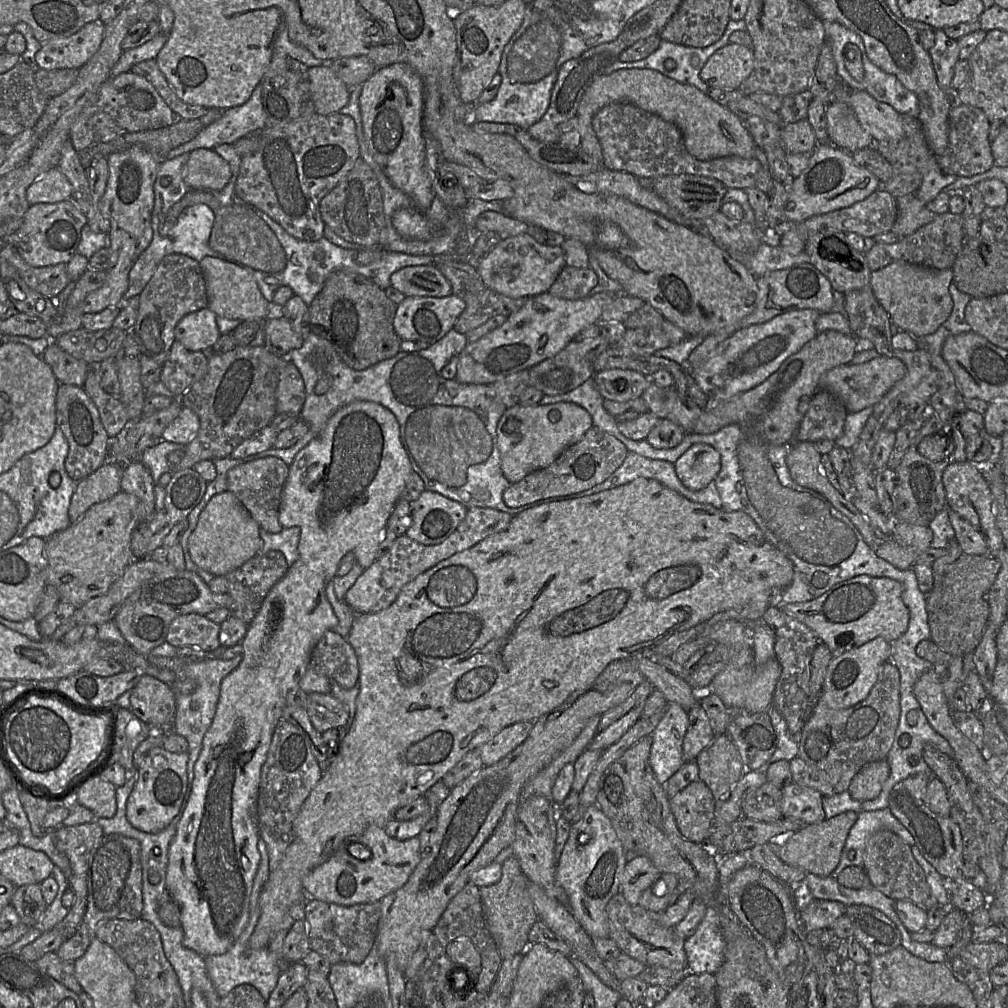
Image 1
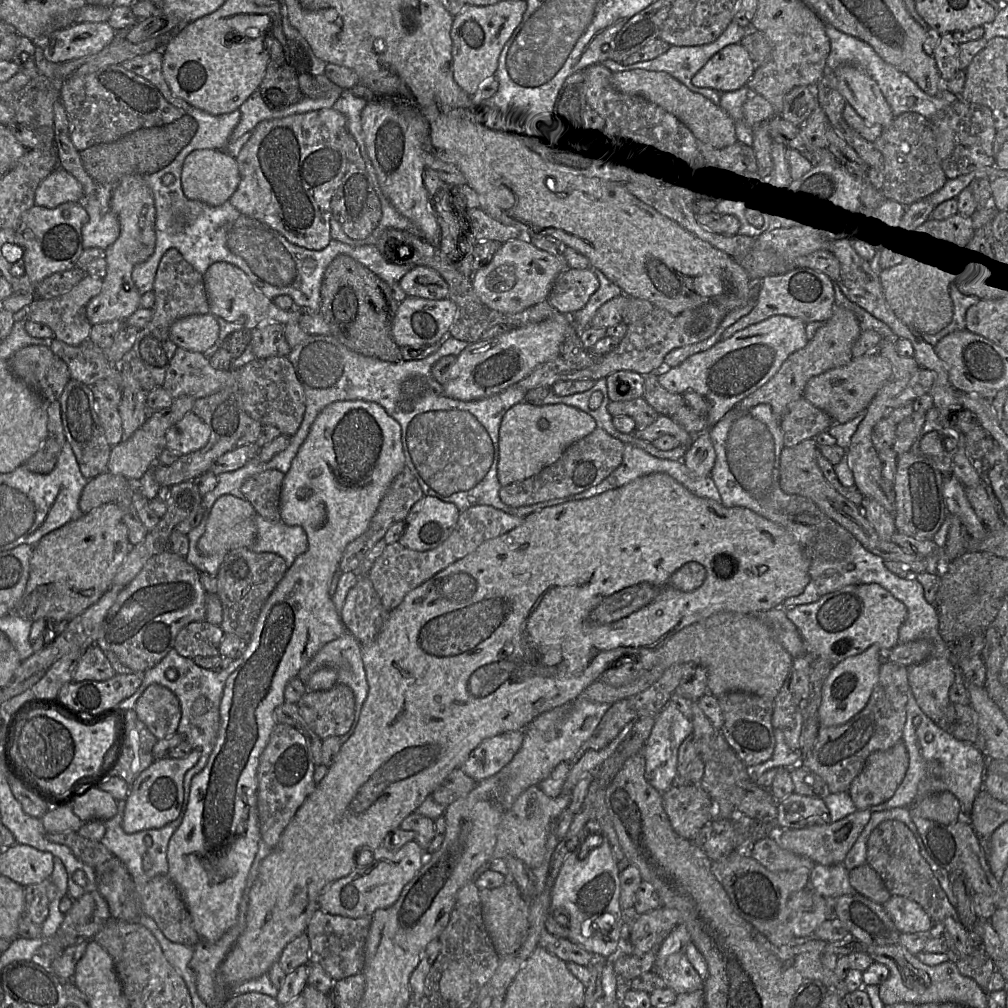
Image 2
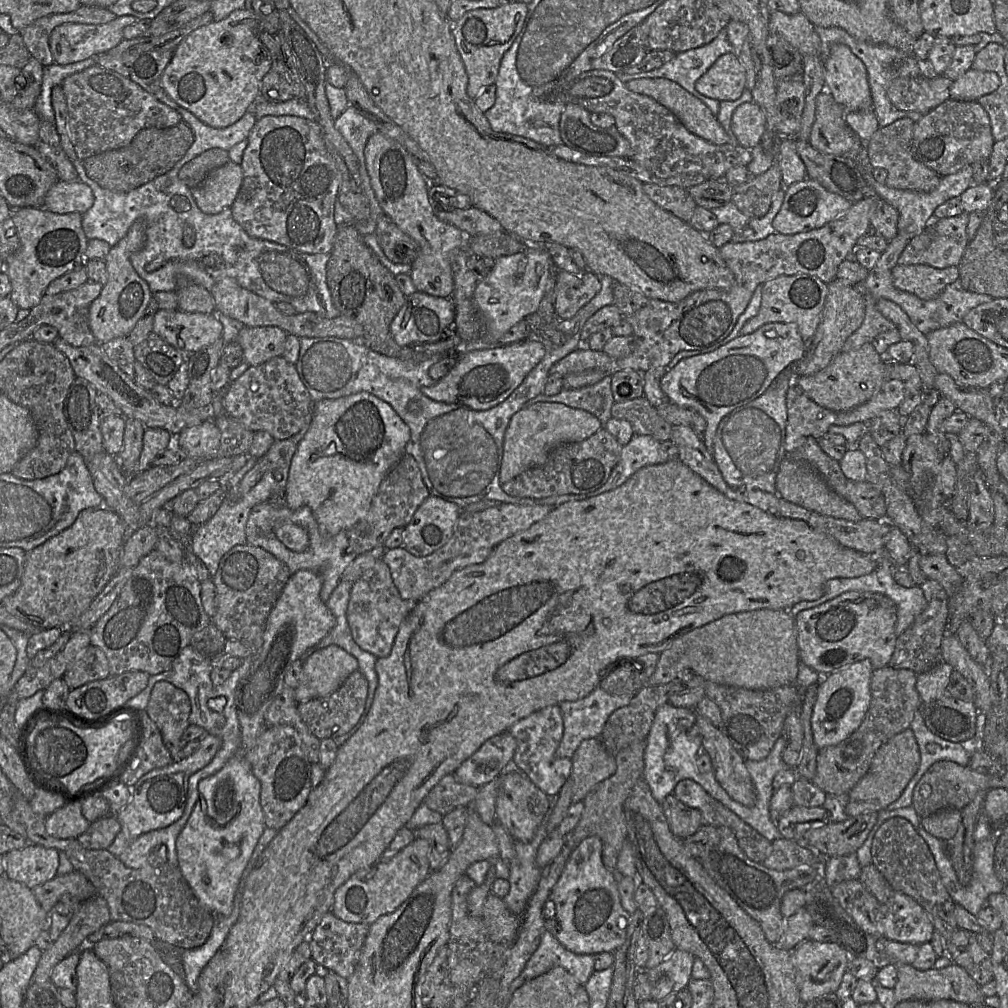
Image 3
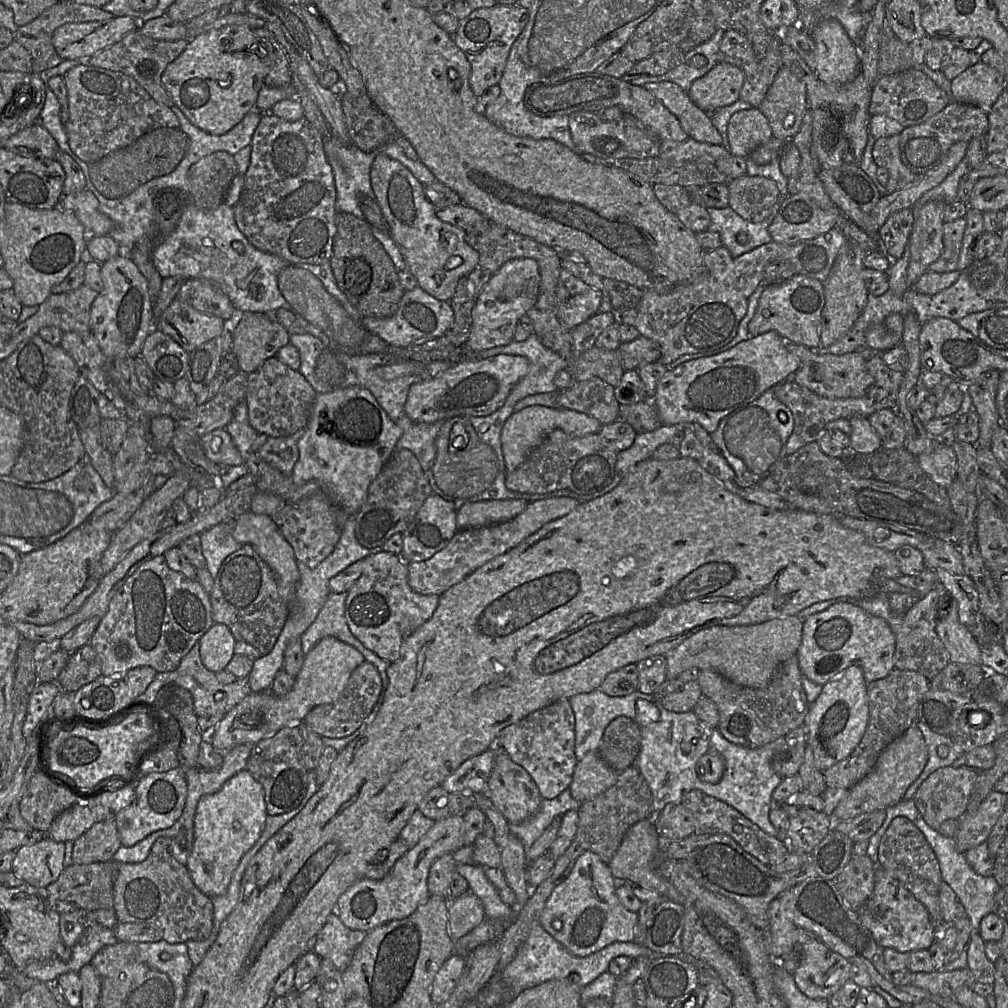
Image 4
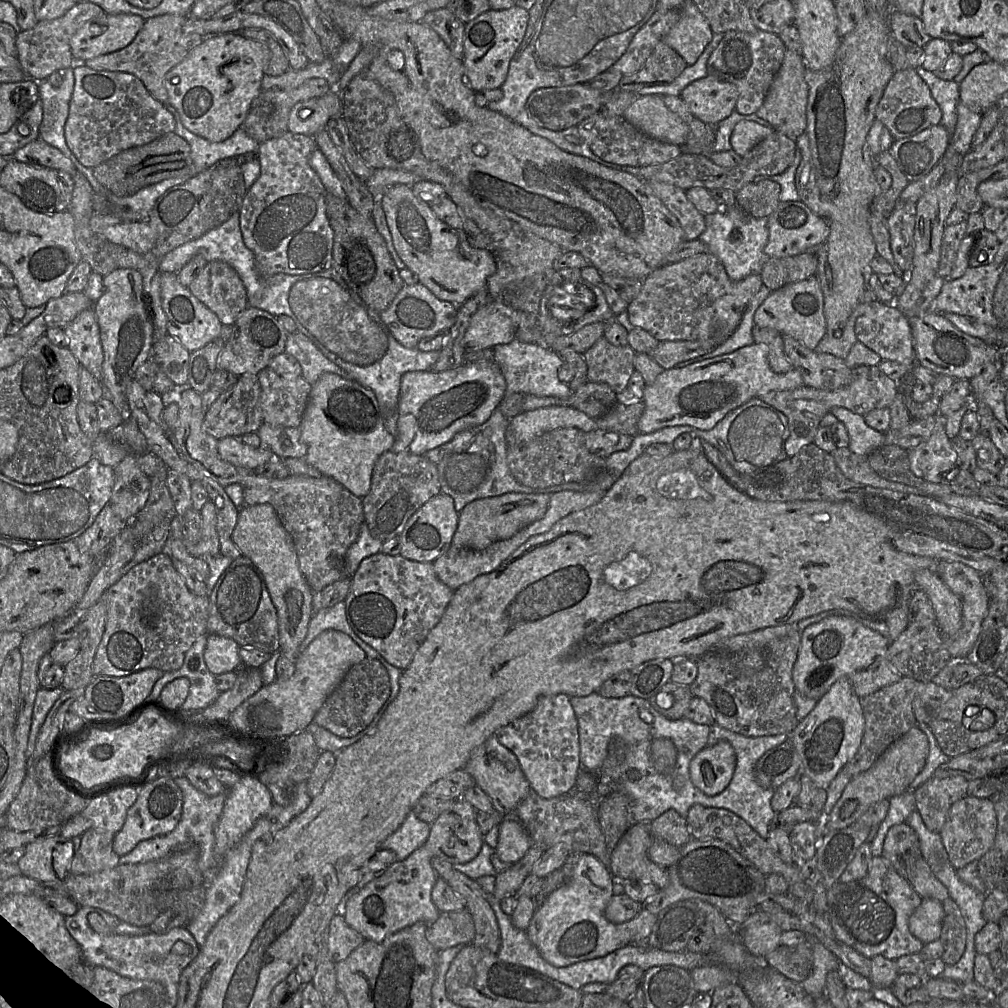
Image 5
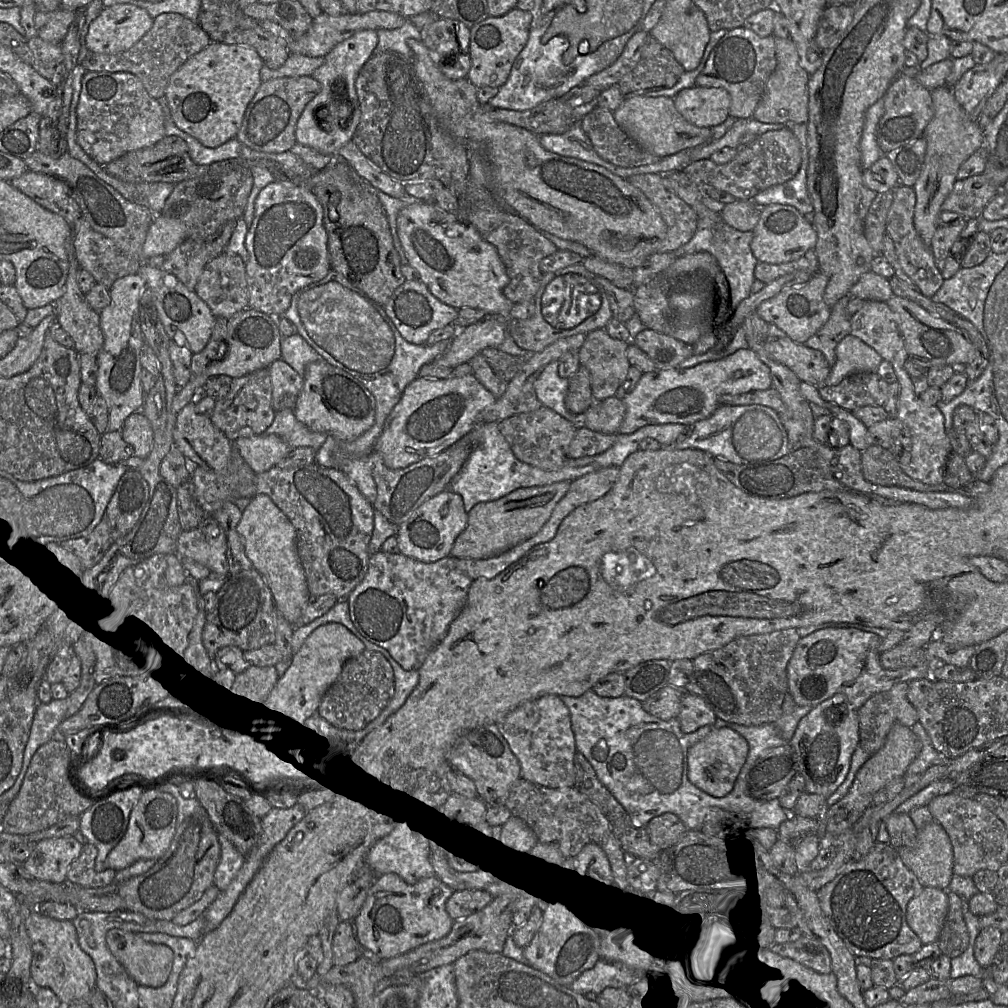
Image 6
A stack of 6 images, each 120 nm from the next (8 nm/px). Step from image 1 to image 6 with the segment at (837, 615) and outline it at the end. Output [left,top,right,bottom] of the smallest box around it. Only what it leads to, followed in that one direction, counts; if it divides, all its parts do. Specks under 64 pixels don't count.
[787,626,927,711]

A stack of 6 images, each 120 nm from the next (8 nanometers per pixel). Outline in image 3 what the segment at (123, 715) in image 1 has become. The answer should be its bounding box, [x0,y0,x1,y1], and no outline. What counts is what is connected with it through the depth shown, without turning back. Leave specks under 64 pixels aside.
[121,711,174,787]

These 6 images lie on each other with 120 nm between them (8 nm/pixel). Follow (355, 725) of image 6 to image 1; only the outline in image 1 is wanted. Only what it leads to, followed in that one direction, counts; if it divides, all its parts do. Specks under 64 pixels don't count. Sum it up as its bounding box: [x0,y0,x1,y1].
[305,693,348,733]

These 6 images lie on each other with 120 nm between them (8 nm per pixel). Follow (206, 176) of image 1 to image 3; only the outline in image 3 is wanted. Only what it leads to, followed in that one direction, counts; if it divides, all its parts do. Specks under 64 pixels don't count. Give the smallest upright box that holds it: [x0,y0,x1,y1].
[192,161,243,214]

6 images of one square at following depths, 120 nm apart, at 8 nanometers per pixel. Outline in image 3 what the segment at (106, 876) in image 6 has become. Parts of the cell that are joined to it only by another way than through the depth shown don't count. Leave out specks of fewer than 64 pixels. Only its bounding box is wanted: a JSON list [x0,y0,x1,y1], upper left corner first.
[77,814,121,849]

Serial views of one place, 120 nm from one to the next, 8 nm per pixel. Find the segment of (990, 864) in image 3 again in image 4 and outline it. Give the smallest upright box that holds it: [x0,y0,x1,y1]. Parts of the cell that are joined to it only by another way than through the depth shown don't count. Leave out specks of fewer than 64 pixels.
[866,799,1001,933]

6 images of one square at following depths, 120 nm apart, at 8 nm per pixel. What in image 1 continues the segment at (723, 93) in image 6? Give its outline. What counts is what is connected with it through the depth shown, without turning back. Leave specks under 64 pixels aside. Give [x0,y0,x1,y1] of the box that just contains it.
[700,43,754,90]

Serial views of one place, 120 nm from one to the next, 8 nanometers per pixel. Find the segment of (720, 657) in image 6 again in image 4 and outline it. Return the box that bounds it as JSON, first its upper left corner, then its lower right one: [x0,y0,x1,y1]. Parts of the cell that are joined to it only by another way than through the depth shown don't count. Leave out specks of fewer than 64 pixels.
[697,656,811,748]

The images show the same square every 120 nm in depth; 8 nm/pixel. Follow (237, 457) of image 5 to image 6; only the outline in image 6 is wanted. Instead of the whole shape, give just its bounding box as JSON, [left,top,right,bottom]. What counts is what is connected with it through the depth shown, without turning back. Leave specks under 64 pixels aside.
[232,434,292,474]

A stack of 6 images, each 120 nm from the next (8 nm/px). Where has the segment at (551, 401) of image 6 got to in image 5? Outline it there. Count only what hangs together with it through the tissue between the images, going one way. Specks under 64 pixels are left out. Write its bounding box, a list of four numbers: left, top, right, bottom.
[493,338,571,401]

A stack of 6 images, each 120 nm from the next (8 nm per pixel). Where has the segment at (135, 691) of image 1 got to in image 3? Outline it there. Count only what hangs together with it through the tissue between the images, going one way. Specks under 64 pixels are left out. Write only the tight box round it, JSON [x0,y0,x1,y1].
[145,681,191,761]

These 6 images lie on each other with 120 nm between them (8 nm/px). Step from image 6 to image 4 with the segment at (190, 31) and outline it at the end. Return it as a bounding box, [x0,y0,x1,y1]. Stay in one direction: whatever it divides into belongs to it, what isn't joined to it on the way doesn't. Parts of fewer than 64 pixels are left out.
[90,29,189,107]

